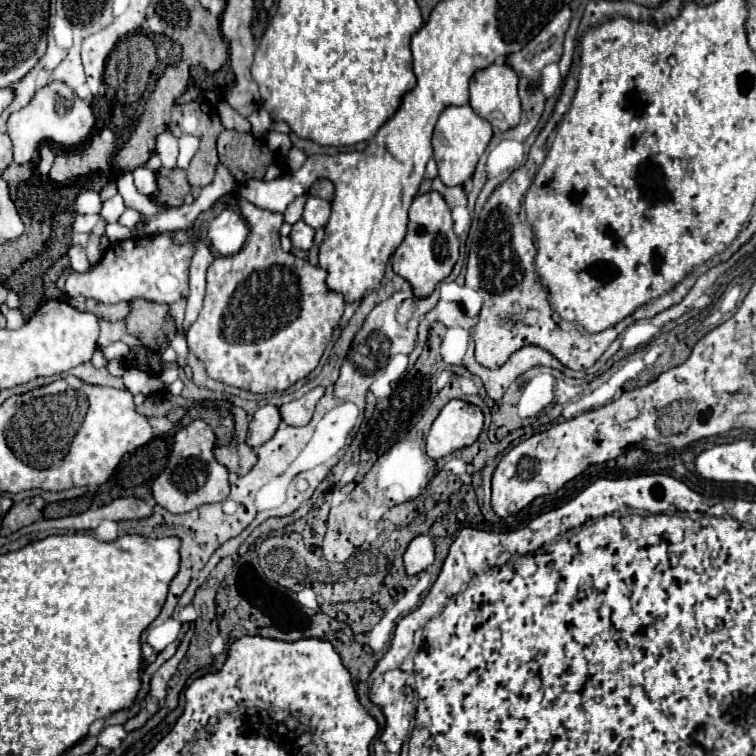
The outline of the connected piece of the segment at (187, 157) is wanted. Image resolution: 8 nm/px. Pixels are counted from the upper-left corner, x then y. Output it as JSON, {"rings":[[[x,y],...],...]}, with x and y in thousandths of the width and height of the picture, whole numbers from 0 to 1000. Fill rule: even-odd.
{"rings":[[[239,180],[237,183],[237,209],[234,209],[234,220],[237,222],[247,222],[255,204],[263,196],[263,185],[258,180]]]}

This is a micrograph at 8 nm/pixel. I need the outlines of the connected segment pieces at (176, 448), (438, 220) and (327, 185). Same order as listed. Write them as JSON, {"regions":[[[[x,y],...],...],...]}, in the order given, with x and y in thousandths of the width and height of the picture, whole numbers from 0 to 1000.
{"regions":[[[[258,556],[231,574],[224,611],[200,643],[202,659],[210,669],[221,672],[226,680],[245,680],[269,667],[292,664],[303,656],[303,624],[282,606],[282,590],[284,574],[269,556]]],[[[575,251],[565,257],[552,257],[541,275],[541,302],[536,317],[517,339],[520,357],[544,373],[546,386],[552,392],[567,392],[575,376],[594,365],[604,341],[607,341],[607,320],[599,307],[597,275],[591,272],[589,262]]],[[[435,238],[417,241],[417,246],[411,249],[411,257],[422,259],[422,262],[430,262],[430,265],[438,265],[440,262],[440,243]]]]}

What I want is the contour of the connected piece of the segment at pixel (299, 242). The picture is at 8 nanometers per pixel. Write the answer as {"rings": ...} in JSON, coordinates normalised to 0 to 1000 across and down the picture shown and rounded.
{"rings":[[[396,291],[393,296],[388,296],[388,304],[385,304],[385,320],[390,328],[396,331],[409,331],[411,323],[414,323],[414,312],[417,312],[417,304],[403,296],[401,291]]]}

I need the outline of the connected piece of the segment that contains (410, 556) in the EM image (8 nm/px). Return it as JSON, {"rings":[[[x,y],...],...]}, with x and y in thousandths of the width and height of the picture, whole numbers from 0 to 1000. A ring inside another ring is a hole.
{"rings":[[[552,709],[544,714],[544,720],[536,728],[536,754],[541,762],[554,759],[565,749],[573,746],[575,730],[573,730],[573,714],[567,709]]]}

